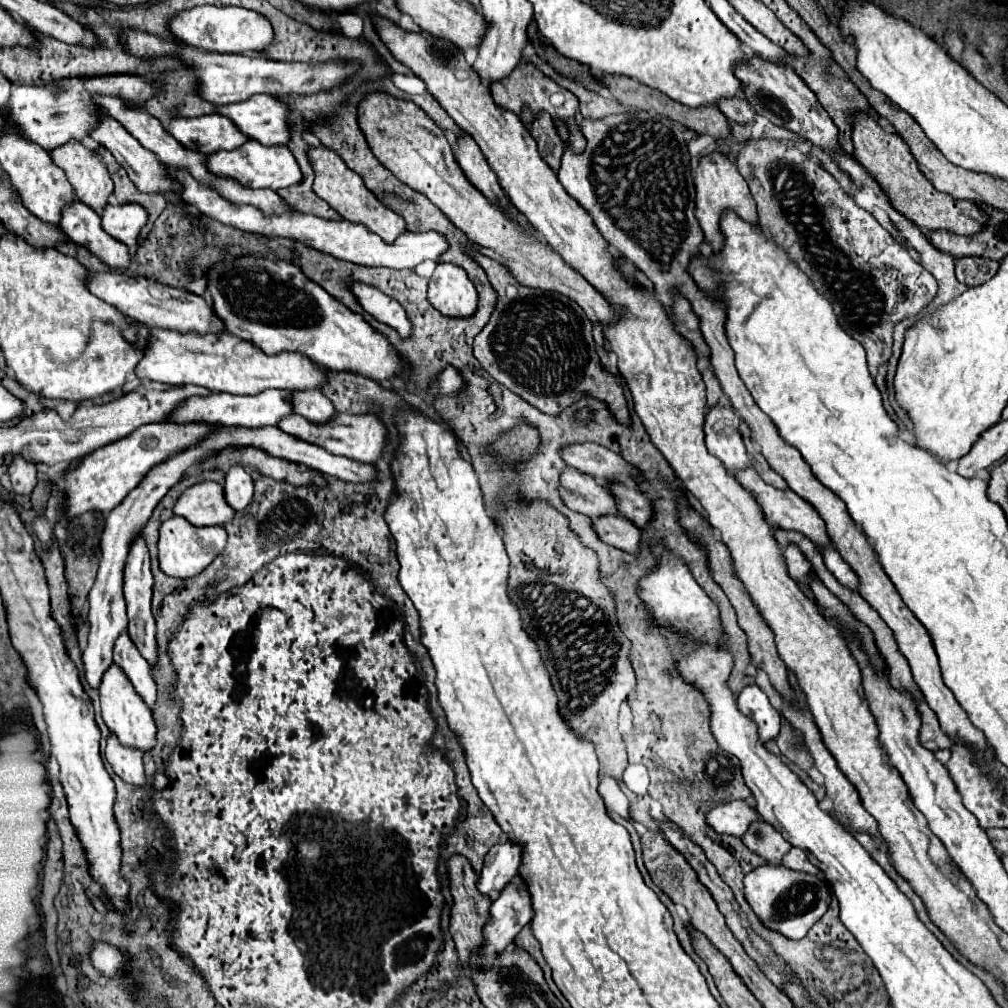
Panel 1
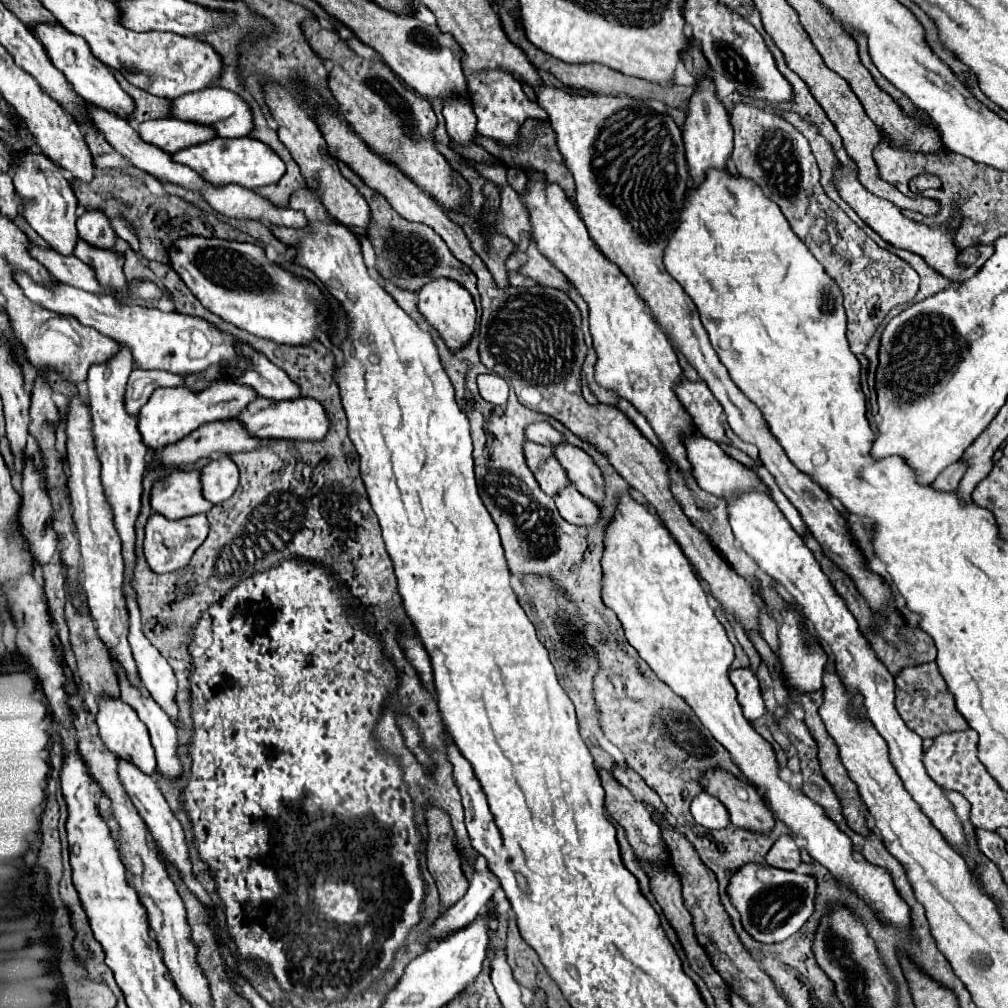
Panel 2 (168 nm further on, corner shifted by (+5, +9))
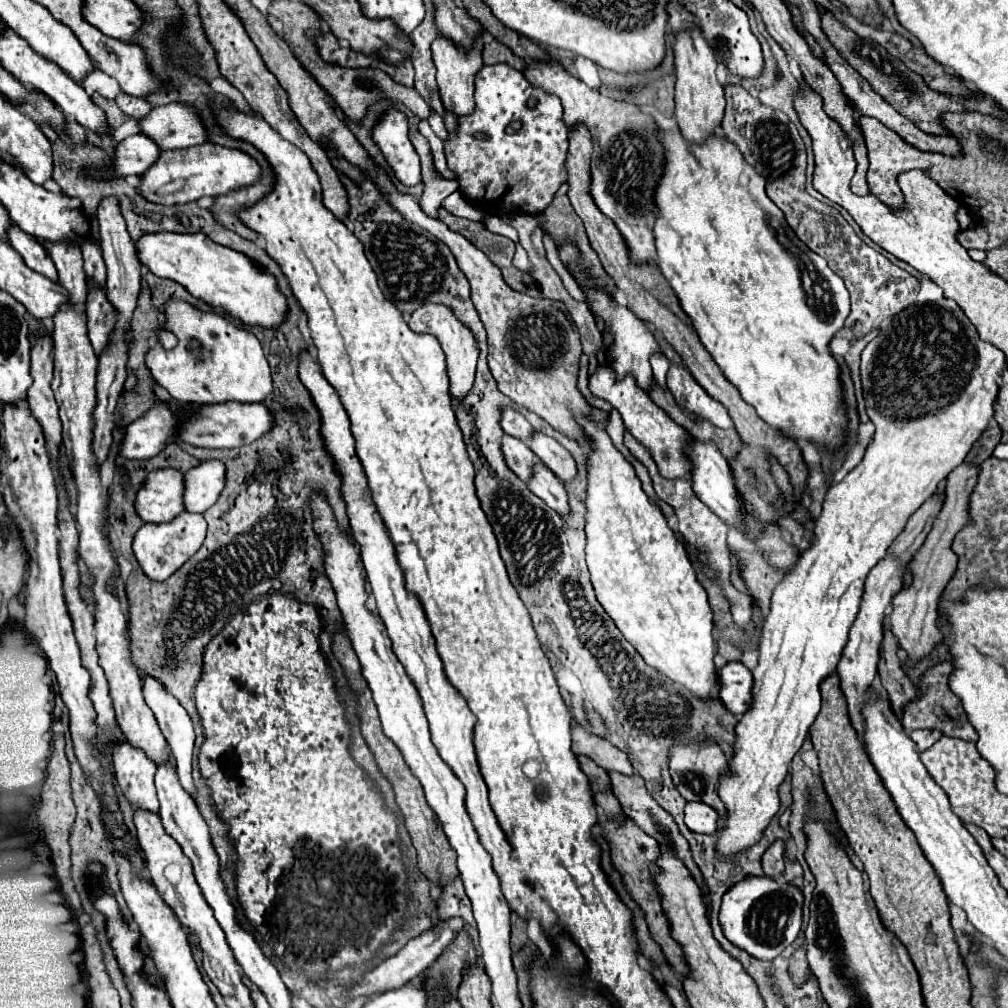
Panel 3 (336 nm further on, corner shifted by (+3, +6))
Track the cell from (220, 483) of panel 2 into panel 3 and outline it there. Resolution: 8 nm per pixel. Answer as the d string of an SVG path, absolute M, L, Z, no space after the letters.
M204 461L184 473L184 509L204 513L210 509L224 489L224 465L220 461Z

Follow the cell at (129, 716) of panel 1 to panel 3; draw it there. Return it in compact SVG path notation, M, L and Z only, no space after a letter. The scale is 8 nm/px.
M122 741L122 745L114 749L114 771L116 771L116 781L120 785L120 791L124 793L124 797L128 799L134 811L146 809L146 811L158 813L158 797L156 797L156 787L154 787L156 769L154 769L154 763L140 749L134 749L132 745Z

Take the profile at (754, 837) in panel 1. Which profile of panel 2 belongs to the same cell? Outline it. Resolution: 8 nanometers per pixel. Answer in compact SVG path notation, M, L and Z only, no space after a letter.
M720 770L712 774L706 772L702 780L704 790L724 802L730 812L730 822L734 826L762 834L772 832L776 824L774 814L768 810L764 798L760 798L758 790L750 782L738 780L732 774Z

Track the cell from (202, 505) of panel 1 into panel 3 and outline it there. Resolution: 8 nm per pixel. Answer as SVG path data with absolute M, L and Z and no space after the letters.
M156 469L148 473L136 493L136 513L144 523L166 523L184 511L184 483L176 469Z

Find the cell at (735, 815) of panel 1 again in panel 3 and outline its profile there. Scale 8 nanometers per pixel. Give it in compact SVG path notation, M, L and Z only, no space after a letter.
M686 803L684 823L694 833L714 833L718 829L718 813L706 803Z

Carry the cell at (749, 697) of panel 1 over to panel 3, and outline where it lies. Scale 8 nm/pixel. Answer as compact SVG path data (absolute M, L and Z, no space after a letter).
M726 663L716 671L718 675L718 699L736 717L742 717L750 705L752 673L740 663Z

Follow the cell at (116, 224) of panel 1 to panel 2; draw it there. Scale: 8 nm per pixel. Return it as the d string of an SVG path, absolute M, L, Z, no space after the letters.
M86 210L78 218L76 228L78 228L78 236L96 248L110 248L116 246L118 242L114 228L110 226L108 218L100 214L100 210Z

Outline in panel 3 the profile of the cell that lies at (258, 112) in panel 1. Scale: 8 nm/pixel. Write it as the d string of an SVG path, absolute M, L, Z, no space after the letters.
M182 103L154 107L146 117L142 117L142 121L138 121L138 127L142 135L156 141L162 151L206 143L206 131L198 113Z

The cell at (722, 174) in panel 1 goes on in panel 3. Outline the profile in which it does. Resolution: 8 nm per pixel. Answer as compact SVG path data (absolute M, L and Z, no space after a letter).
M698 25L682 29L674 39L674 69L676 69L676 123L682 135L692 143L702 143L716 131L724 117L724 89L716 77L718 61L712 47L702 37Z

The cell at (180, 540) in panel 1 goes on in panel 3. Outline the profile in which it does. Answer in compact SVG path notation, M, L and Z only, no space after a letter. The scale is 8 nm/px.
M182 511L174 521L170 523L144 523L136 537L134 537L134 555L144 569L144 573L154 581L168 579L176 569L180 569L204 543L206 537L206 521L202 515L194 515L188 511Z

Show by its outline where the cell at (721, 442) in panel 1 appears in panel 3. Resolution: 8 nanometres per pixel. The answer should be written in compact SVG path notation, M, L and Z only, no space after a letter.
M672 363L668 369L668 379L666 379L668 389L676 397L676 403L690 413L696 413L704 419L708 419L712 425L720 429L732 429L732 419L728 411L720 405L720 401L712 399L690 375L690 371L684 365Z

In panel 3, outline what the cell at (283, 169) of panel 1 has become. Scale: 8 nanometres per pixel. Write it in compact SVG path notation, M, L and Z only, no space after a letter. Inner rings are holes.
M202 143L202 145L190 147L188 151L180 151L180 149L162 151L158 161L150 169L146 169L146 173L140 177L138 193L142 193L142 197L146 197L150 203L184 205L190 201L198 201L204 195L218 197L232 189L252 185L258 177L260 177L260 165L250 155L246 155L238 149L226 149L226 147L218 147L212 143ZM176 179L182 179L184 187L180 191L174 191L170 195L170 199L164 199L162 187Z

